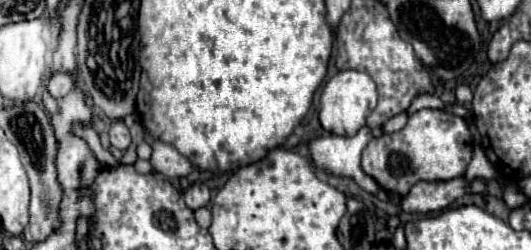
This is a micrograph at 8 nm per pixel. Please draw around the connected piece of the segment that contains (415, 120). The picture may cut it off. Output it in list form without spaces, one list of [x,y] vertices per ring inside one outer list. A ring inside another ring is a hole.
[[[423,109],[409,115],[405,129],[383,133],[367,143],[361,157],[361,169],[373,177],[381,189],[405,197],[417,181],[449,181],[465,175],[473,155],[473,139],[463,117],[453,113]]]

